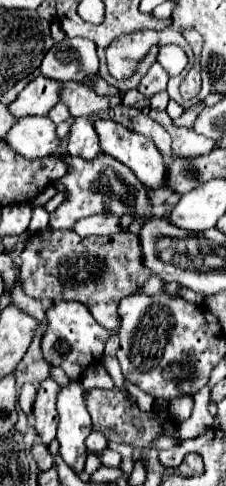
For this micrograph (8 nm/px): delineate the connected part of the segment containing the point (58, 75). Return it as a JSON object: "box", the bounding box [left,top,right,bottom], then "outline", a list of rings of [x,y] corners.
{"box":[40,39,98,81],"outline":[[[64,39],[60,43],[56,43],[48,53],[46,57],[42,59],[42,65],[40,65],[40,71],[44,77],[48,79],[54,79],[54,81],[86,81],[88,75],[96,73],[98,71],[98,55],[96,55],[96,49],[94,49],[94,43],[90,39]]]}

